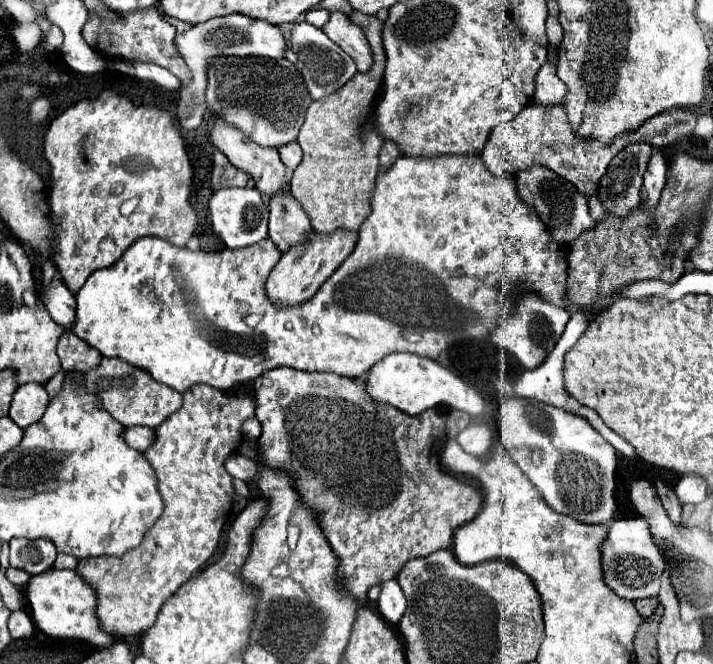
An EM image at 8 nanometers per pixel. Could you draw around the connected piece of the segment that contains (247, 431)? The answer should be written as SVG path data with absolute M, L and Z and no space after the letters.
M251 417L251 419L247 419L247 421L243 423L243 435L245 435L245 437L253 437L253 441L257 441L257 437L261 435L261 425L257 423L255 417Z

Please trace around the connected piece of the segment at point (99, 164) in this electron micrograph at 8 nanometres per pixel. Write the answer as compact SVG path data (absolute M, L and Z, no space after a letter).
M103 91L97 99L83 99L79 103L75 103L73 107L69 107L67 111L63 111L59 117L55 117L45 133L45 141L43 141L43 155L51 167L51 189L49 189L49 209L51 209L51 219L55 223L55 253L53 253L53 263L63 279L63 283L69 287L69 291L75 295L81 285L89 279L89 275L97 269L105 269L111 267L125 251L131 243L135 243L141 237L159 237L165 239L177 247L185 247L187 241L193 237L195 229L197 229L197 213L191 207L191 163L189 157L185 153L185 145L181 139L179 129L173 123L173 117L169 111L163 111L159 107L135 107L127 97L121 97L113 91Z

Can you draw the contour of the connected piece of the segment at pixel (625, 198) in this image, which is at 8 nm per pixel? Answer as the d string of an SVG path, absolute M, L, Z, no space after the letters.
M631 143L613 157L613 161L607 167L607 173L599 181L599 191L597 191L597 197L599 197L601 205L605 207L607 215L623 219L641 205L643 173L647 171L647 163L649 163L651 153L653 153L653 147L649 143Z

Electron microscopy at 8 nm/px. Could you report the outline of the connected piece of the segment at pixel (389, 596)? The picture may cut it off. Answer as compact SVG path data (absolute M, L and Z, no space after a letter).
M389 579L389 581L381 583L381 595L379 595L377 603L379 603L381 615L391 625L397 625L399 619L403 617L405 609L407 609L405 595L403 595L403 591L401 591L401 587L399 587L399 583L395 579Z

